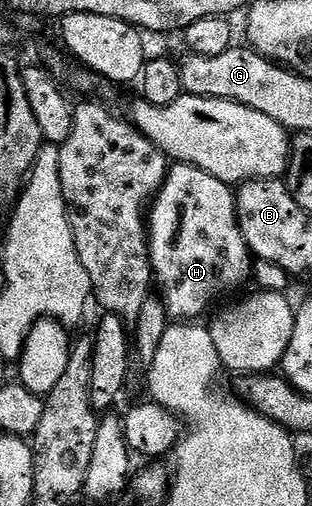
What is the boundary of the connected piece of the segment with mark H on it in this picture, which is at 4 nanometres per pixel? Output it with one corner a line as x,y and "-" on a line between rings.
176,164
169,169
168,179
150,207
148,248
152,253
154,282
172,320
203,319
200,317
215,302
238,293
254,274
254,255
240,227
233,187
196,166

